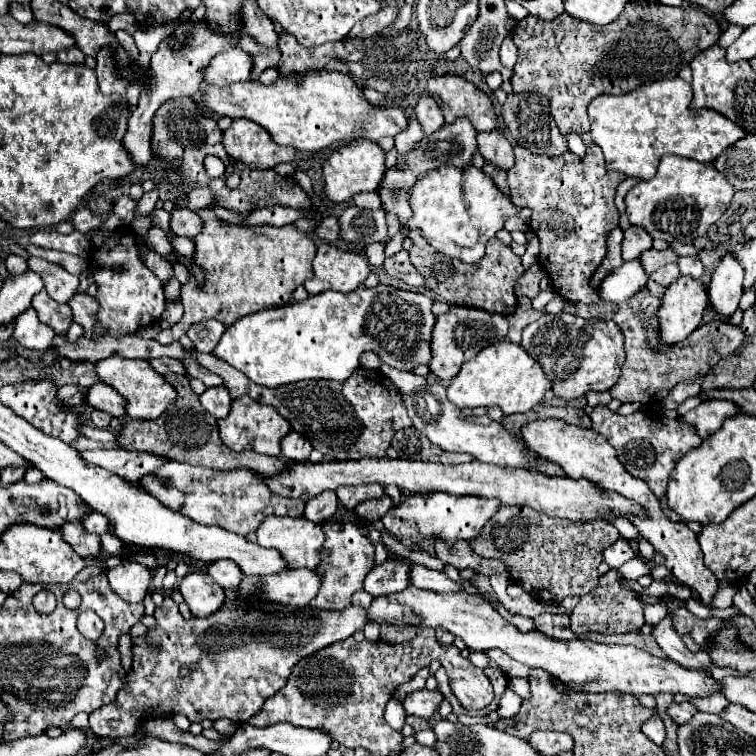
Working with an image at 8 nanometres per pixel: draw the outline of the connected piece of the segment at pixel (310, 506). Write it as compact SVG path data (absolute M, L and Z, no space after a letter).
M327 491L325 495L317 495L317 499L311 499L307 505L305 505L305 511L303 511L303 517L313 521L313 523L321 523L321 521L327 521L329 517L335 515L337 511L337 495Z

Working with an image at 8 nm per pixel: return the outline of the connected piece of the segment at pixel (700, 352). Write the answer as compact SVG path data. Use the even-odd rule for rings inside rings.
M643 287L637 295L623 303L599 303L599 319L611 319L617 323L621 333L625 335L625 365L621 369L619 381L609 389L609 393L619 399L621 403L657 403L663 401L669 391L679 383L695 377L703 377L709 373L709 367L715 367L717 361L725 359L725 355L731 355L737 351L737 347L743 343L745 335L739 327L733 327L729 321L715 319L707 325L697 327L685 341L665 347L663 343L657 343L659 337L659 319L657 309L661 301L653 297L647 287Z

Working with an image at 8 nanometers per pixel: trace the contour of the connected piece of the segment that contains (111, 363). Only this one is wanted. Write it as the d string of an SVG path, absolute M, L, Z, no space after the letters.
M111 355L95 363L95 373L99 381L113 387L125 399L125 415L131 419L157 419L165 411L165 407L177 397L173 387L165 383L163 375L153 371L151 365L143 359L125 359L119 355Z

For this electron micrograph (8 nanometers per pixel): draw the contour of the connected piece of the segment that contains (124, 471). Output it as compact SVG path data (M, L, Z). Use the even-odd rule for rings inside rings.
M119 447L83 451L79 455L81 459L85 459L85 463L99 465L115 475L121 475L121 479L129 483L137 483L143 475L151 475L163 463L167 463L167 459L157 459L155 455L145 455L139 451L125 451Z

